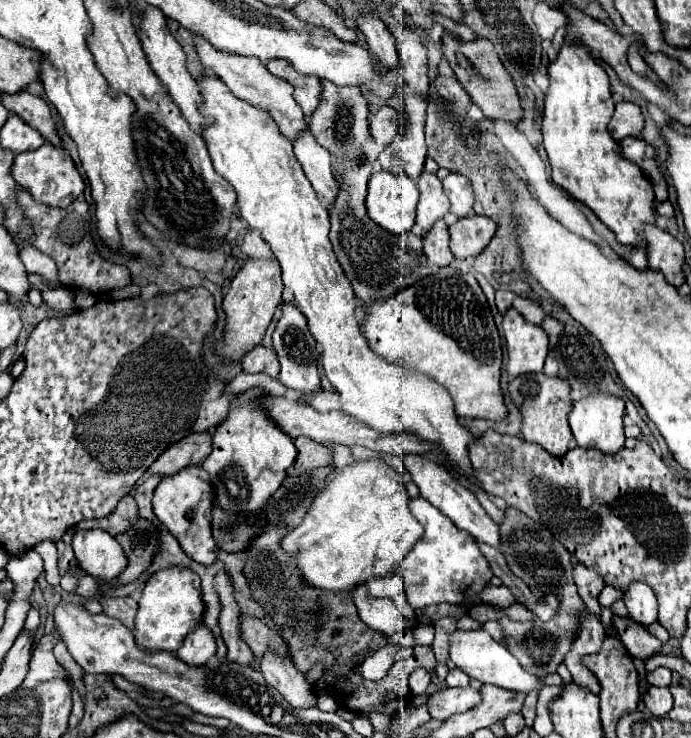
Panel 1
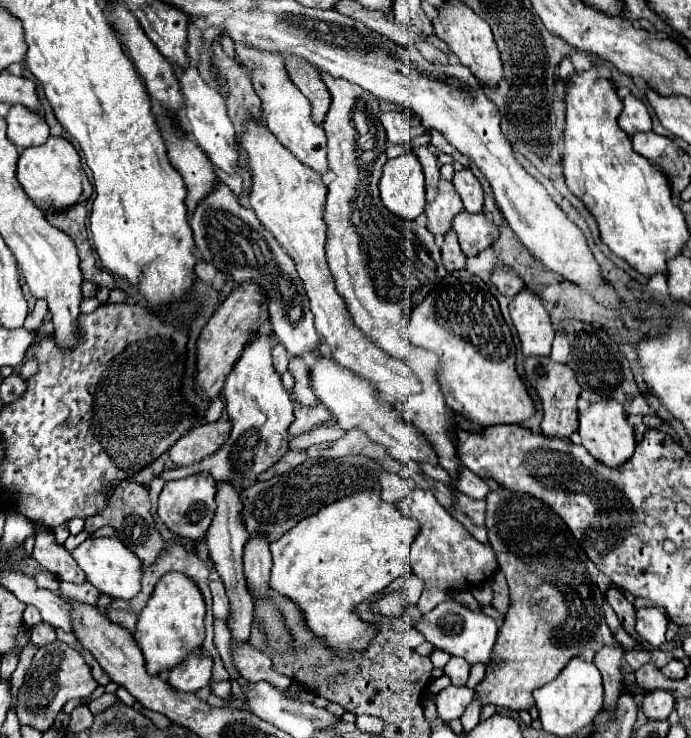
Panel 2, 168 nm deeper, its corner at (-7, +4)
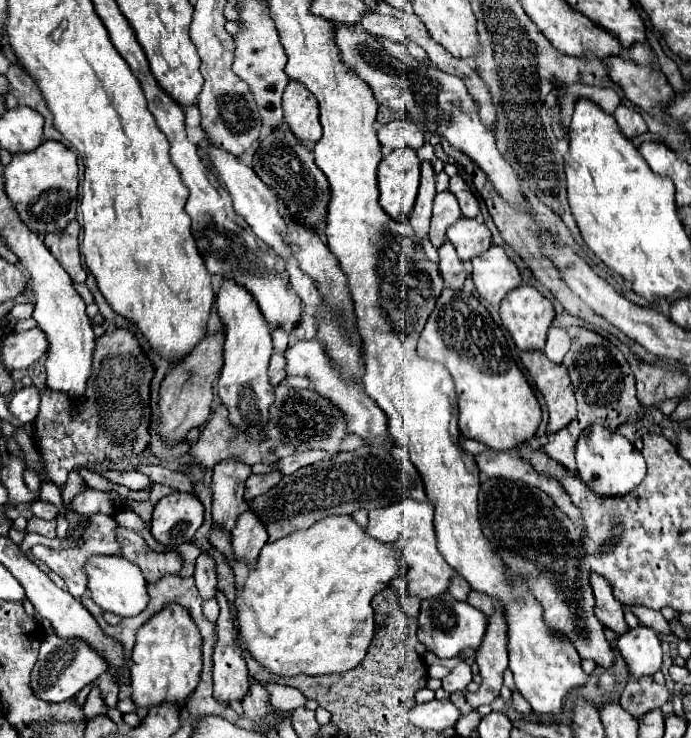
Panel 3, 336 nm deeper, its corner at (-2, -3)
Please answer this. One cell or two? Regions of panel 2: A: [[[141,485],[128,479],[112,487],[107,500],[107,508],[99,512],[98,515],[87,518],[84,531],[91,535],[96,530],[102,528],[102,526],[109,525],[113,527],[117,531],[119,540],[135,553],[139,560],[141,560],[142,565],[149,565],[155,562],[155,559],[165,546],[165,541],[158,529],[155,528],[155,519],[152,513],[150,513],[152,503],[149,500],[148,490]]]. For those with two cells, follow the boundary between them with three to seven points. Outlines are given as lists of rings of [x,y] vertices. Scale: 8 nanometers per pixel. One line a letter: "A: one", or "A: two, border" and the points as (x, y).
A: one

